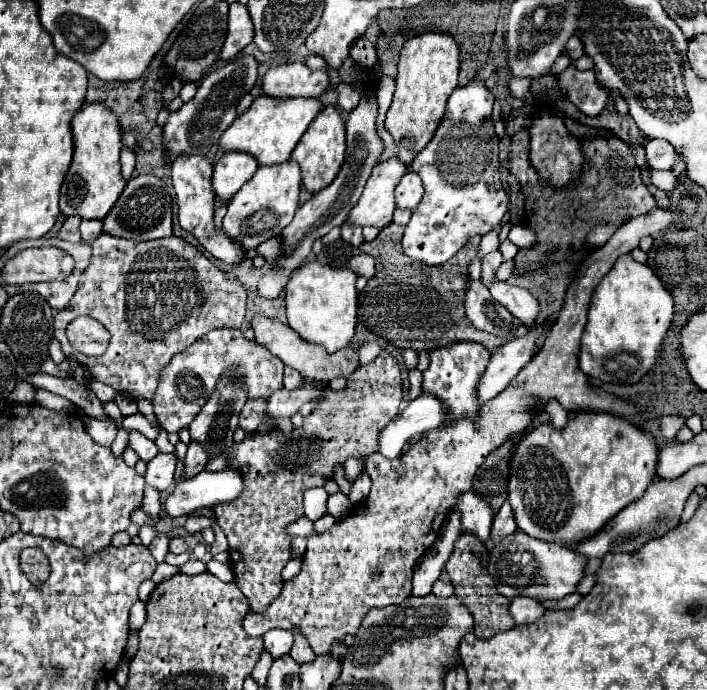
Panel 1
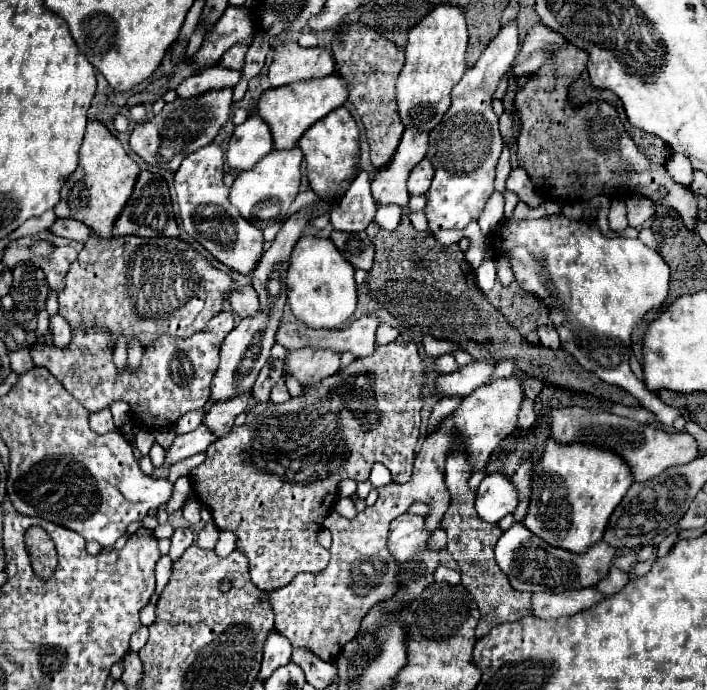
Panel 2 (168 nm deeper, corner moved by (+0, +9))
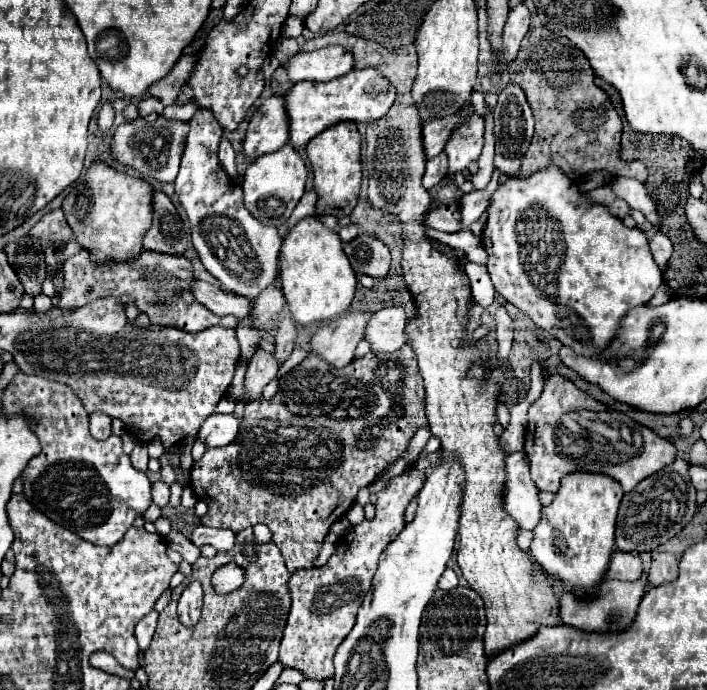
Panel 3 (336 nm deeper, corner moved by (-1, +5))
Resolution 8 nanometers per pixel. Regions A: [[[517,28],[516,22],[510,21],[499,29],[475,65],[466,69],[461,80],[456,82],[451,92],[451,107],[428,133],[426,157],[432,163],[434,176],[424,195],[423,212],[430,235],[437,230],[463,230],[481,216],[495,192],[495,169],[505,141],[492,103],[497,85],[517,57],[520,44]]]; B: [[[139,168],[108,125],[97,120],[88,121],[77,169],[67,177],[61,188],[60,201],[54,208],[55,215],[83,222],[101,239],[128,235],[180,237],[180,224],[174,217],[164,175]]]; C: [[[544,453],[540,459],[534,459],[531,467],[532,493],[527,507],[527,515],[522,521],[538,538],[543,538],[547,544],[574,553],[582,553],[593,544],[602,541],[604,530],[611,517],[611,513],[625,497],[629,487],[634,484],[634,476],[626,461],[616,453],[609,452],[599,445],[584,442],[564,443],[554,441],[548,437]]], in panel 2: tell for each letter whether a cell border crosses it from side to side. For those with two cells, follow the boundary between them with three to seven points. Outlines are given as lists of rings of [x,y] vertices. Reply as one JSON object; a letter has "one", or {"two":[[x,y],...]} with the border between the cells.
{"A":"one","B":{"two":[[140,170],[127,201],[112,224],[112,236]]},"C":"one"}

